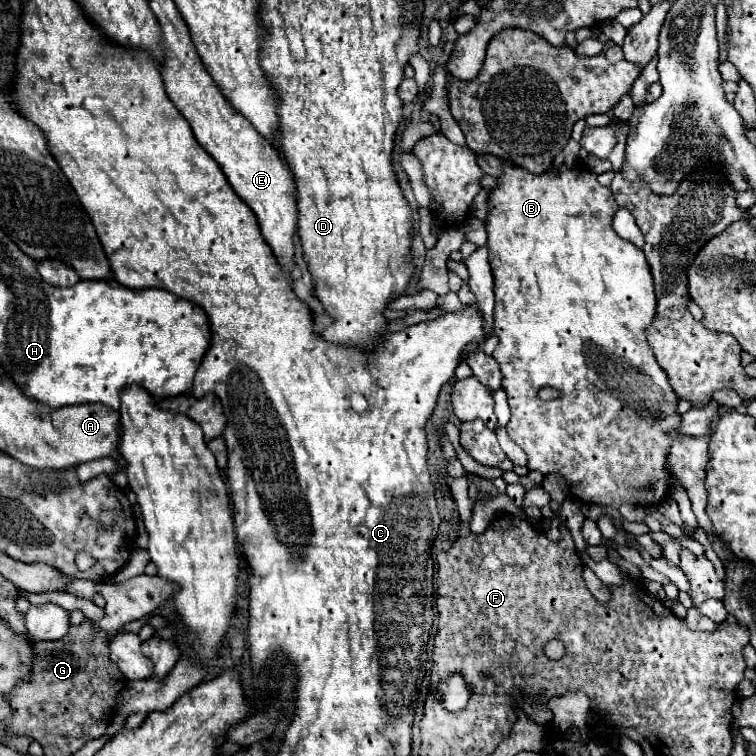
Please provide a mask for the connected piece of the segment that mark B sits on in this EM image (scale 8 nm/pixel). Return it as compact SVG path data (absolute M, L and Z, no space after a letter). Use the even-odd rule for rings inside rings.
M506 165L504 175L498 179L498 187L492 189L488 201L488 217L486 217L486 231L488 231L488 251L490 251L490 265L494 273L494 293L496 293L496 307L494 307L494 333L498 335L500 343L492 353L494 359L500 363L502 369L502 389L508 395L508 405L512 409L512 419L508 421L508 435L510 439L522 447L528 455L528 469L540 471L546 475L560 475L568 483L572 497L578 497L584 503L594 503L600 507L620 509L622 505L634 507L648 507L658 505L670 491L670 471L666 469L666 461L670 455L670 445L674 439L684 437L678 433L682 425L682 415L676 411L680 397L668 383L668 375L658 365L650 343L646 339L646 327L652 325L656 315L656 293L654 293L654 279L642 249L632 245L630 241L618 237L612 229L612 219L618 205L612 199L610 187L604 187L596 181L596 173L590 171L586 165L580 167L560 167L558 175L532 175L516 165ZM542 387L558 389L558 397L550 401L542 401L538 391Z

